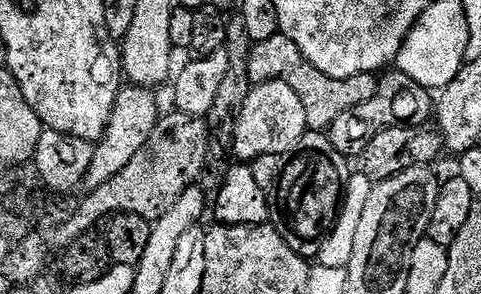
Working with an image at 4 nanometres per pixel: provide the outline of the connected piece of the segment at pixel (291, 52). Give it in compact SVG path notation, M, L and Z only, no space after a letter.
M277 35L275 38L267 38L267 42L253 44L249 50L249 83L250 85L263 82L287 82L295 94L303 102L303 110L307 110L307 126L310 132L328 133L329 128L335 122L335 118L347 114L347 110L355 110L355 106L363 106L363 102L371 102L371 98L377 96L378 77L372 72L363 74L351 74L351 78L331 78L323 74L291 42L291 38Z

